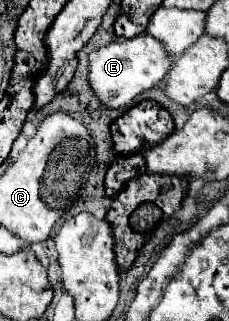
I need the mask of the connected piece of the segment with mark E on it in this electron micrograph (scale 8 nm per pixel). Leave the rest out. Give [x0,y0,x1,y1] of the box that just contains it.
[89,34,173,108]

